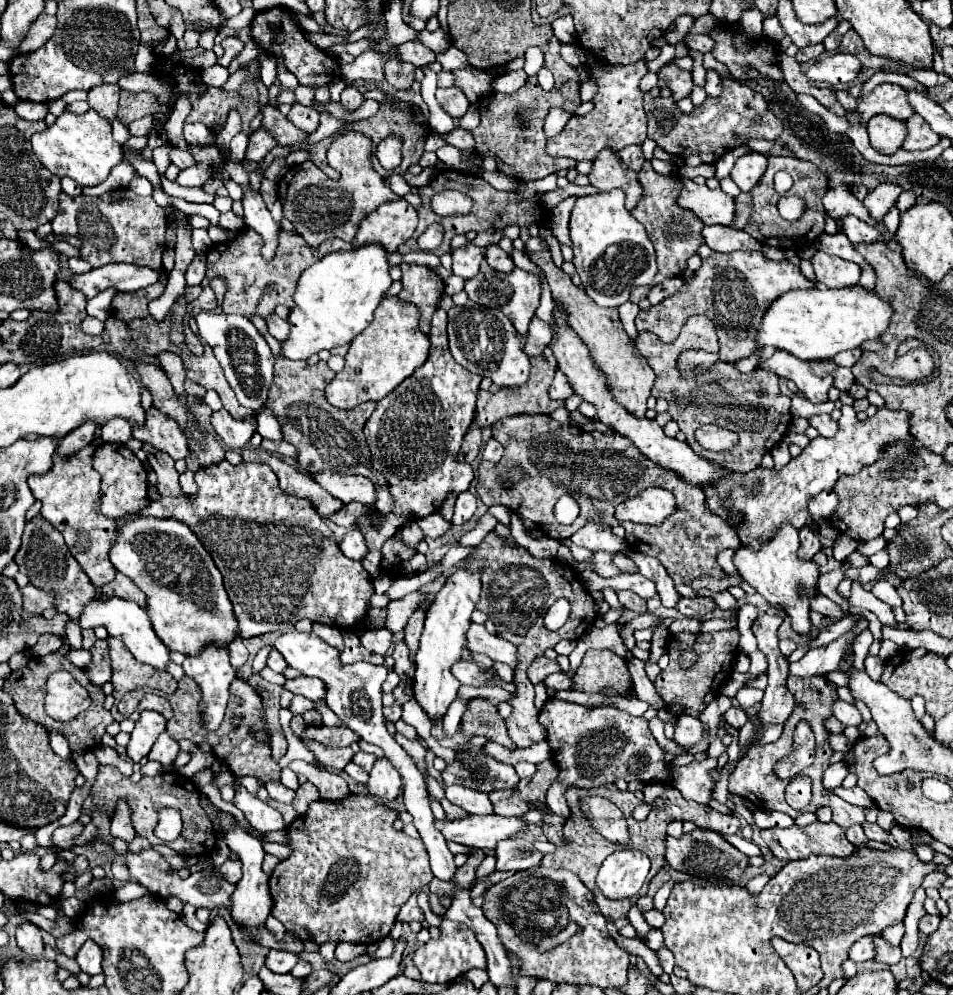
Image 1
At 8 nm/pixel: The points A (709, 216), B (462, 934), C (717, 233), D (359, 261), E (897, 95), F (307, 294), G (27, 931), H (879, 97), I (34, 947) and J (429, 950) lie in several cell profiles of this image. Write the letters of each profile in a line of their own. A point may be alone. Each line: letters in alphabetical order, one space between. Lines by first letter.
A
B J
C
D F
E H
G I

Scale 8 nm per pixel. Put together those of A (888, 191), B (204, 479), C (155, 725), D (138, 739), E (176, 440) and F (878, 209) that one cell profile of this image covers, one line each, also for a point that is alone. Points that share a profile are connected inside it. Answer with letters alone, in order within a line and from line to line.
A F
B
C D
E

